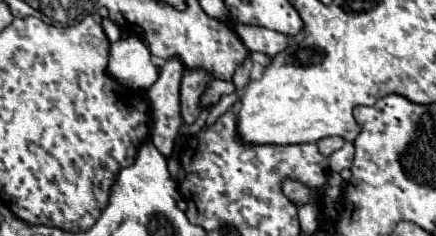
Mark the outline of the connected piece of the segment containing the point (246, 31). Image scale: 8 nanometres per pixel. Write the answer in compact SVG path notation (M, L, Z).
M234 26L234 30L250 52L262 52L270 58L288 46L288 36L276 30L268 30L262 26Z

